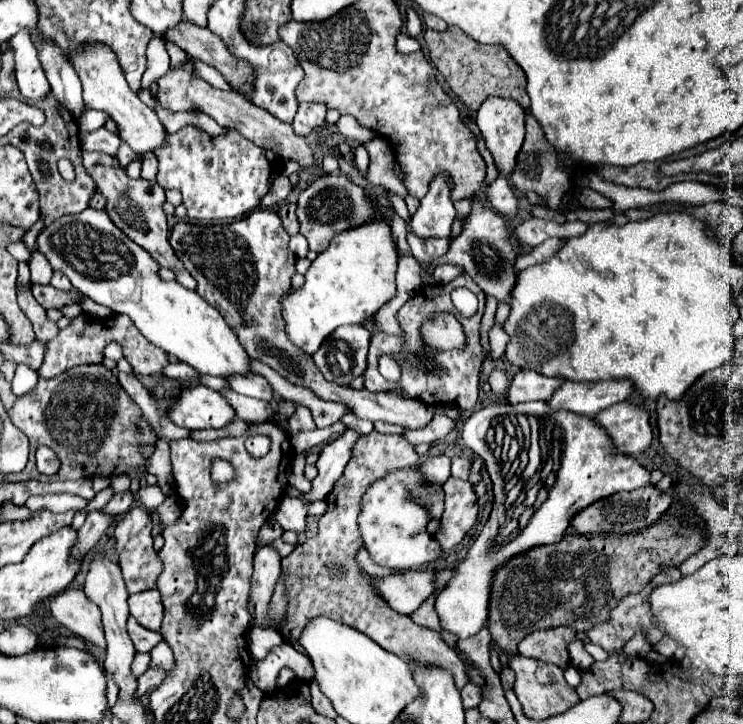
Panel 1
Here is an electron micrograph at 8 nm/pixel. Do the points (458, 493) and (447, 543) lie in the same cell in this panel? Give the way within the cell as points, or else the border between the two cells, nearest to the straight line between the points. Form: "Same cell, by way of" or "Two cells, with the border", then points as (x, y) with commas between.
Same cell, by way of (454, 517)

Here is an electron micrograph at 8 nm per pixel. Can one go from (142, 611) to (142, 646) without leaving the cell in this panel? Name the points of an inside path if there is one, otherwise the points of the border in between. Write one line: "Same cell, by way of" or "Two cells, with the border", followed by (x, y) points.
Two cells, with the border (130, 617), (135, 618), (135, 620), (137, 620), (137, 622), (141, 624), (141, 626), (144, 626), (149, 630), (155, 632), (160, 631)

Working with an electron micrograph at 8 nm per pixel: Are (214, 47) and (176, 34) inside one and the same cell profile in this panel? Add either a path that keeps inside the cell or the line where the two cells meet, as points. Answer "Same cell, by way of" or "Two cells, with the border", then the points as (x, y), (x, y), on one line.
Same cell, by way of (202, 36), (182, 39)

